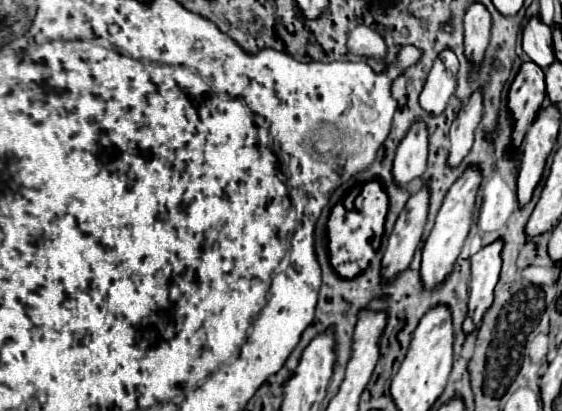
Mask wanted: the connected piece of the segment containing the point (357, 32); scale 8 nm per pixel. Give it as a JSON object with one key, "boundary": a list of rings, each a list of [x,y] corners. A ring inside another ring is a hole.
{"boundary":[[[364,24],[350,30],[348,50],[356,56],[368,56],[378,62],[386,58],[386,42],[382,40],[382,36],[378,36],[376,30],[372,30],[370,26],[364,26]]]}

